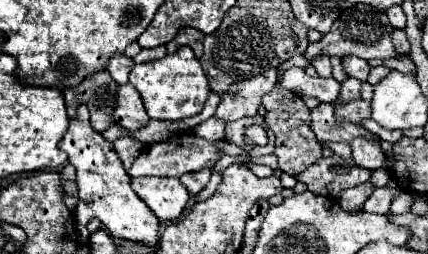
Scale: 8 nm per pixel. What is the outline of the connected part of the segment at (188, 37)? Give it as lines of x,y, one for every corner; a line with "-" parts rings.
182,27
182,29
176,33
176,37
166,45
166,51
168,51
168,55
170,55
170,53
174,53
178,47
188,45
188,47
194,51
194,55
200,59
200,57
202,57
202,39
204,39
204,35
202,35
198,29

